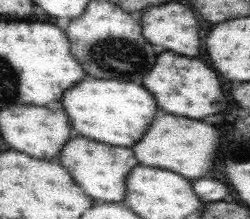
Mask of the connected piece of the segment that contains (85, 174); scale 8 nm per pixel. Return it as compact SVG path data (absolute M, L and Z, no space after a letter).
M72 136L69 140L70 146L66 146L60 156L62 164L66 164L66 168L70 168L70 172L74 172L74 176L78 176L78 184L82 184L82 188L86 188L86 192L90 192L90 196L94 196L94 200L100 202L124 202L124 194L126 194L126 178L136 166L136 156L130 148L120 148L120 146L108 146L108 144L100 143L95 140L82 136Z

